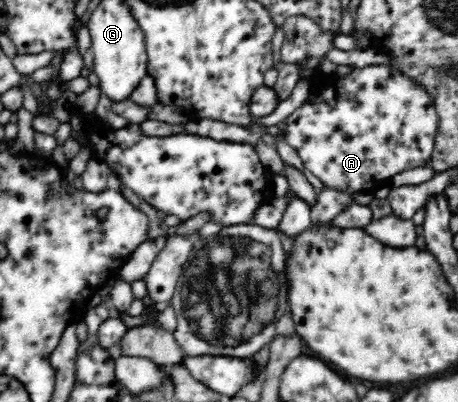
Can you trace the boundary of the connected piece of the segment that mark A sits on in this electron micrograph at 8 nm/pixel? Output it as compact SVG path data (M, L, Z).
M371 65L353 67L344 75L334 74L328 88L320 90L312 87L307 101L285 118L281 125L286 127L282 138L299 154L304 168L323 184L347 194L361 192L371 195L395 174L425 167L431 161L439 122L435 99L423 89L423 85L393 66Z

